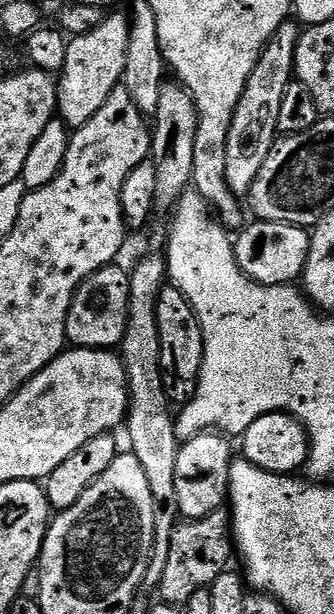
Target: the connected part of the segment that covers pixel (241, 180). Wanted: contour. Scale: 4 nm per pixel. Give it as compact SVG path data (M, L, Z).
M287 19L264 47L252 75L248 75L244 95L240 95L240 103L236 107L232 127L228 131L226 178L228 187L233 193L249 194L252 183L256 183L256 175L260 175L260 167L264 167L264 159L268 159L275 140L279 136L280 103L284 99L284 91L295 76L294 60L299 32L299 22Z

